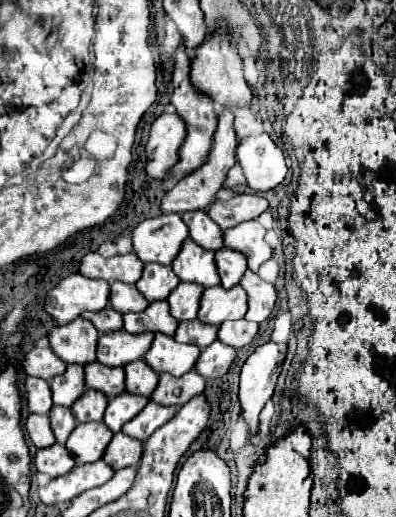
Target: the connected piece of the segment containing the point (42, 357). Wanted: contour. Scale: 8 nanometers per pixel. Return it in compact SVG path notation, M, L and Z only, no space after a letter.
M35 346L31 352L25 354L21 368L27 376L37 376L43 380L51 380L57 374L63 374L67 364L63 360L59 360L51 348L41 348Z

